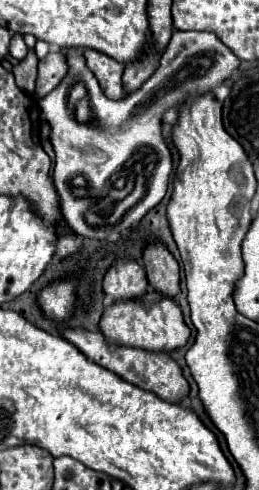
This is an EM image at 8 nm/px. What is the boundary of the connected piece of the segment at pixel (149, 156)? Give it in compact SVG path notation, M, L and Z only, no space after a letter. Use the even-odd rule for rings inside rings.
M177 30L171 36L165 52L161 54L159 68L153 72L153 76L137 92L129 94L123 100L111 100L103 94L103 90L97 84L97 78L87 70L83 56L67 56L67 60L69 60L67 76L61 80L61 84L53 92L49 92L45 98L39 100L43 120L51 124L51 144L55 150L53 182L61 198L61 214L69 222L69 226L75 230L75 234L83 234L83 236L105 242L105 240L119 236L117 232L127 232L131 226L135 226L153 206L157 206L163 200L167 192L167 180L173 168L173 158L161 132L165 110L179 106L191 96L203 96L207 92L213 92L217 84L231 78L231 74L239 68L241 60L213 32ZM77 82L83 82L87 88L87 98L89 98L89 108L91 108L89 120L79 120L77 108L69 104L69 90ZM75 176L83 176L87 180L87 186L75 186L73 184ZM117 202L121 202L119 204L121 216L115 218L113 204Z

